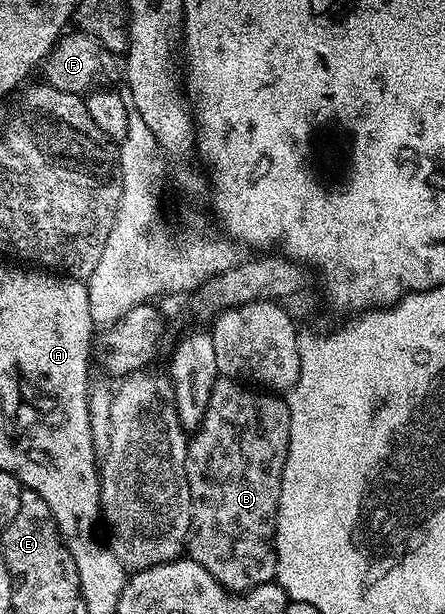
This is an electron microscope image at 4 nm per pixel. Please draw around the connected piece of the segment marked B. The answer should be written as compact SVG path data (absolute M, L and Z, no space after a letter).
M233 378L216 380L205 416L187 444L185 476L191 497L191 527L185 550L226 590L246 592L274 579L275 521L288 448L289 408L278 393L260 392Z

